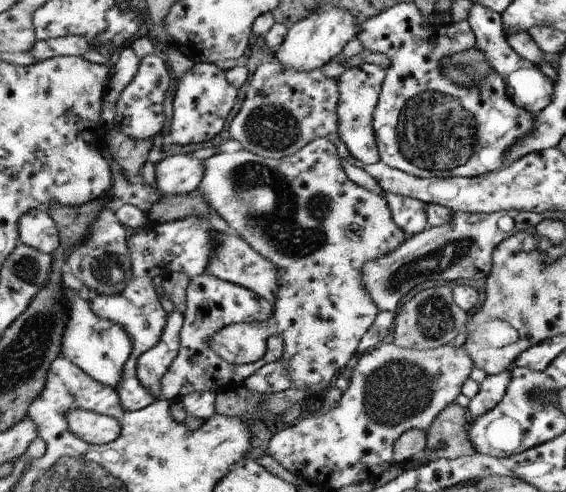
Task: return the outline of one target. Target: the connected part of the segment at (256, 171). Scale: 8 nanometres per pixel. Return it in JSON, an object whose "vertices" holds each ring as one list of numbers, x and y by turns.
{"vertices":[[318,138,315,141,311,141,294,155,289,155,280,160,266,159,253,154,251,151,240,150,239,152,234,152,234,154,218,151,217,154,204,160,204,162,207,170,205,171,205,178,199,185,198,190,201,192,205,202,210,204,214,211,228,223,230,228,236,230,238,235,246,243,258,251,260,255,263,255,264,258,270,259,277,267,277,273,279,274,277,302,274,306,272,317,268,318,267,321,226,325,207,338,208,347,215,351,219,360,231,363,232,365,242,366,248,363,256,363,264,357,269,337,273,335,282,336,282,339,286,342,286,346,283,358,280,361,289,368,289,376,293,383,291,387,305,389,308,394,319,399,326,392,327,387,336,376,346,373,351,367,356,357,356,350,358,349,360,339,368,332,376,316,380,313,379,308,375,306,375,303,368,297,368,294,363,288,363,275,361,274,363,265,371,259,374,260,387,253,392,253,406,240,405,235,395,226,395,222,391,218,390,207,388,207,384,196,373,194,366,190,366,188,361,188,358,184,354,184,354,182,348,179,348,176,342,169,336,146,327,139]]}

